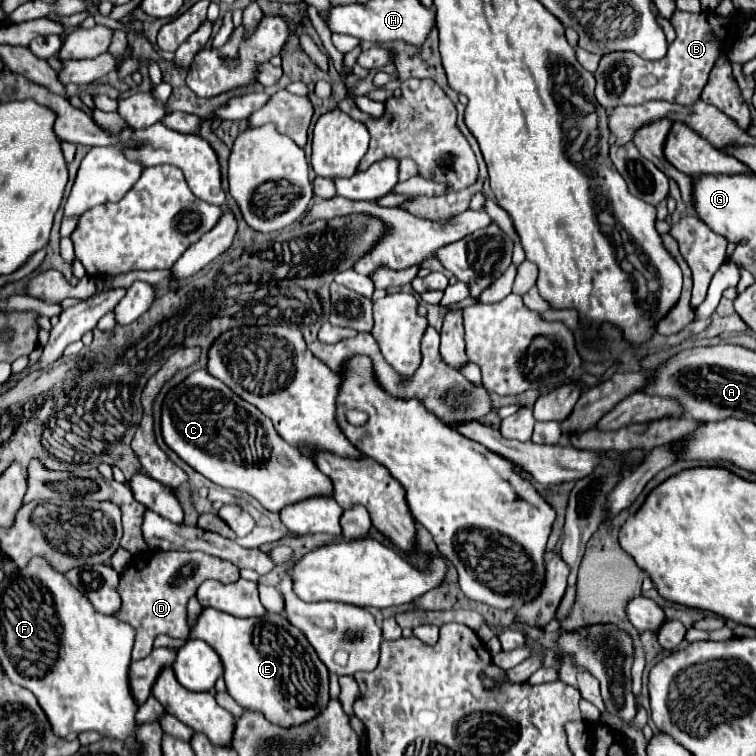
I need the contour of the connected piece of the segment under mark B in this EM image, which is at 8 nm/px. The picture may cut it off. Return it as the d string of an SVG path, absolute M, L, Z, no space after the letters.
M675 11L671 15L671 25L677 33L675 41L669 43L667 55L659 61L643 61L637 53L605 53L599 61L595 75L595 99L601 107L611 109L617 105L641 105L651 99L663 99L677 105L693 105L701 97L701 89L707 83L709 71L713 69L725 47L733 45L739 37L739 13L723 17L713 11L685 13Z

